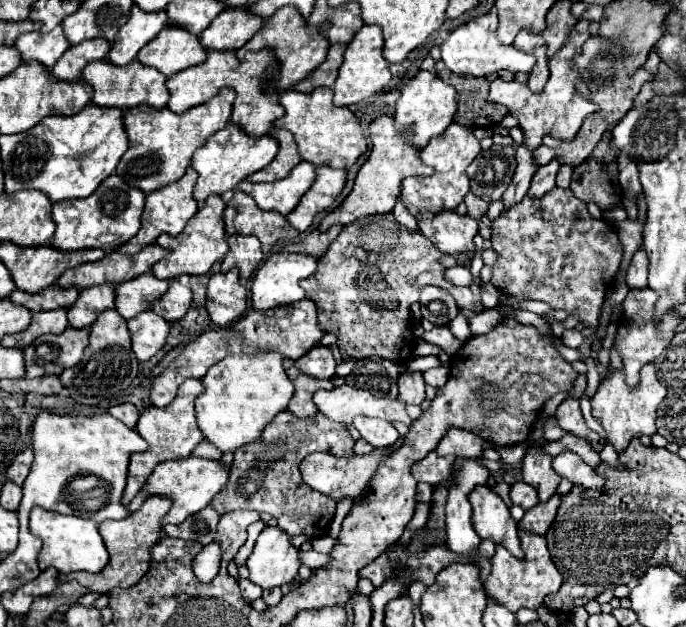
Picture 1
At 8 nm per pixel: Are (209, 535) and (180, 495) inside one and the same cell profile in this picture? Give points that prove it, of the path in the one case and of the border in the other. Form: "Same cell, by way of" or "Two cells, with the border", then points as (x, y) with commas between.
Two cells, with the border (162, 526), (168, 524), (180, 525), (187, 517), (199, 513), (205, 507), (210, 506)

